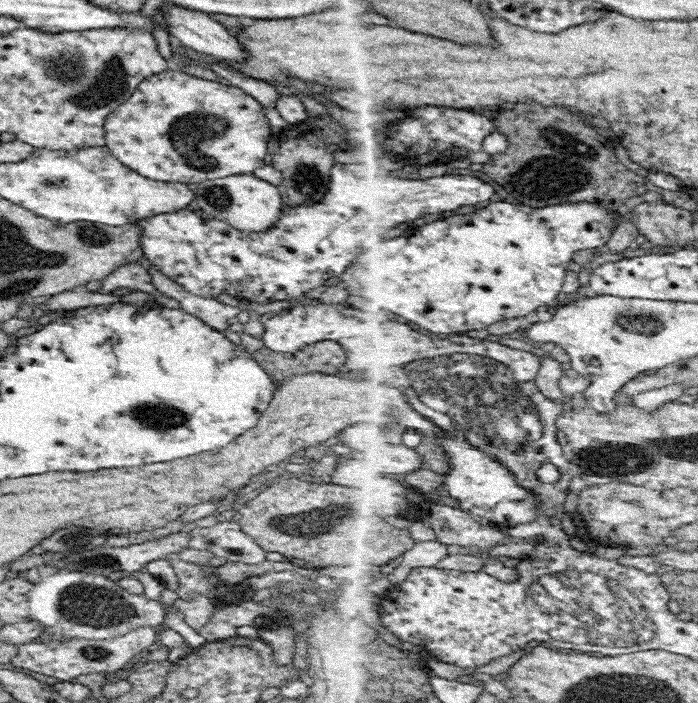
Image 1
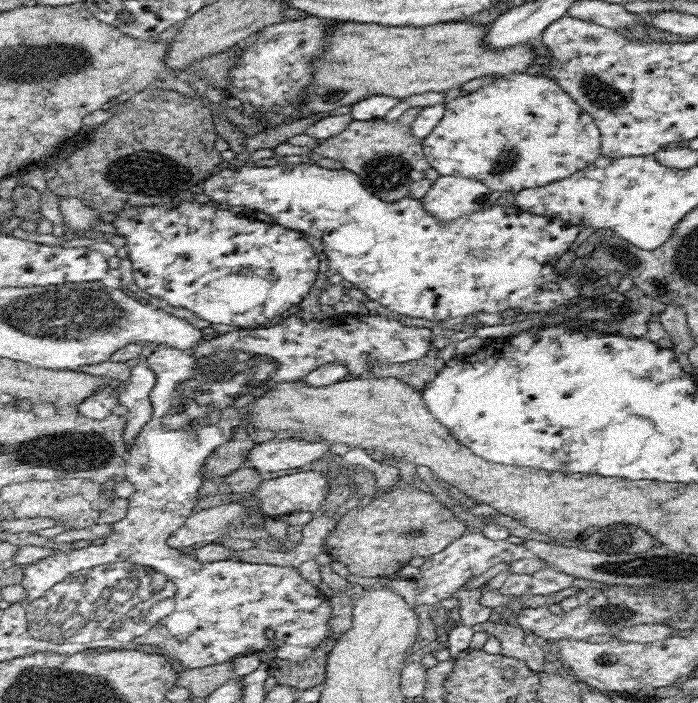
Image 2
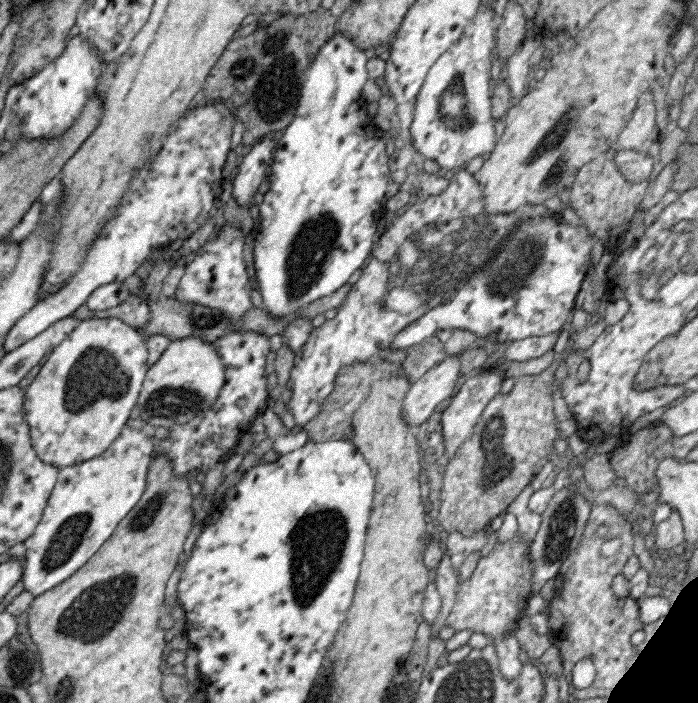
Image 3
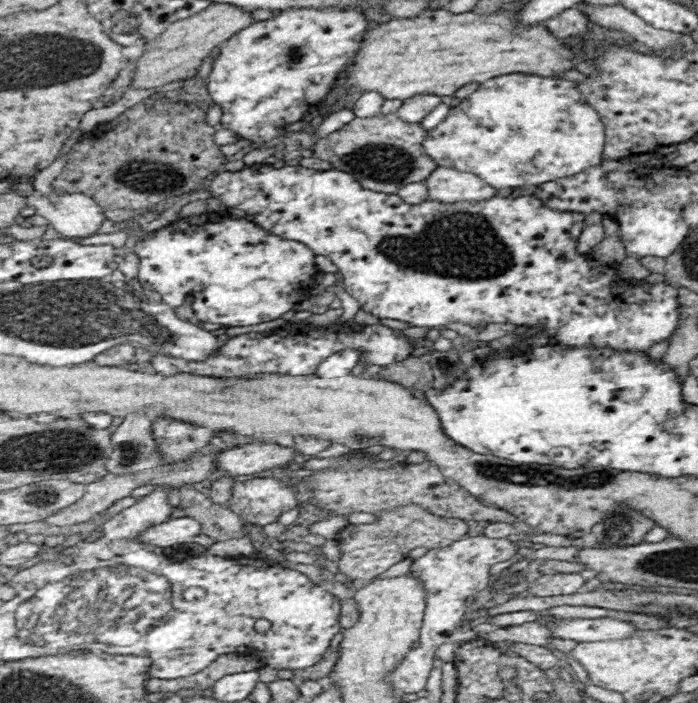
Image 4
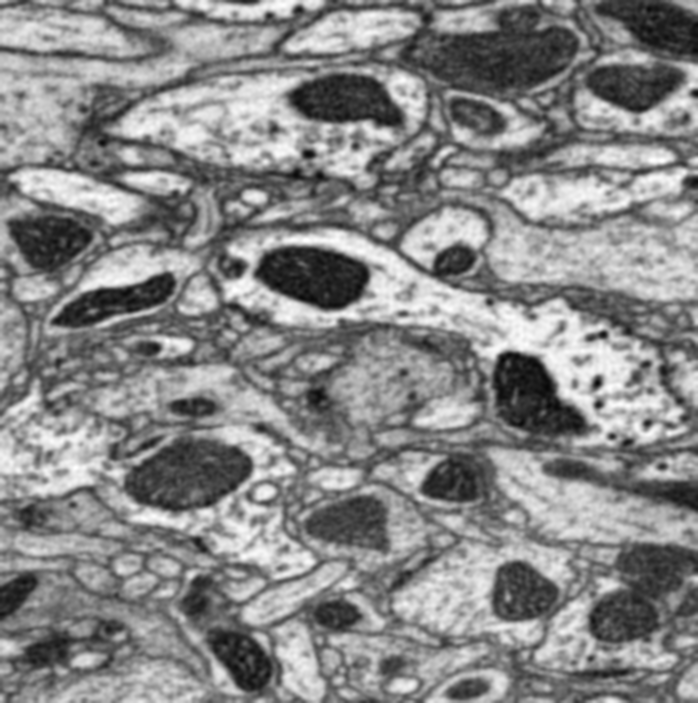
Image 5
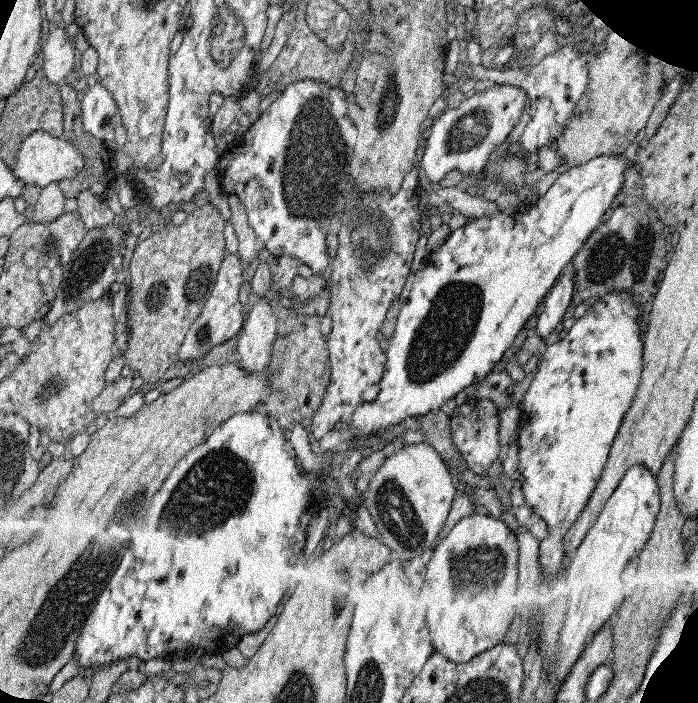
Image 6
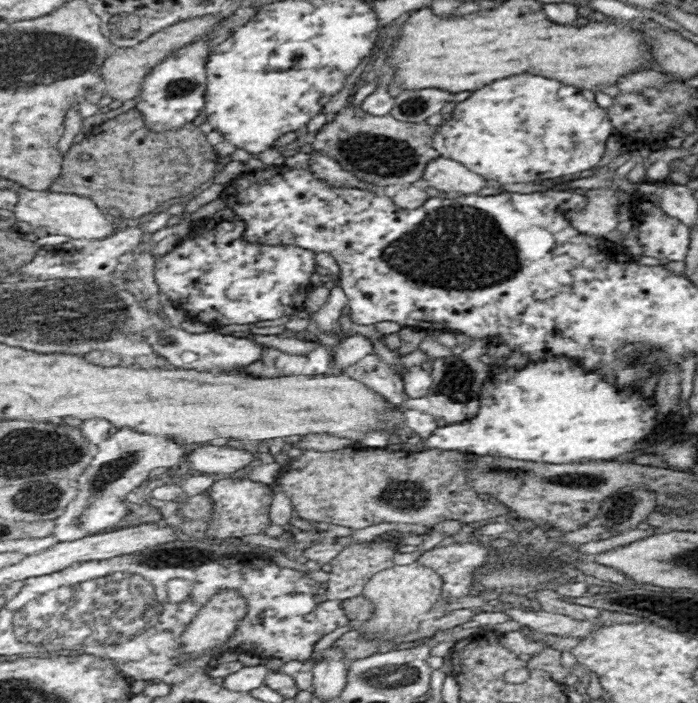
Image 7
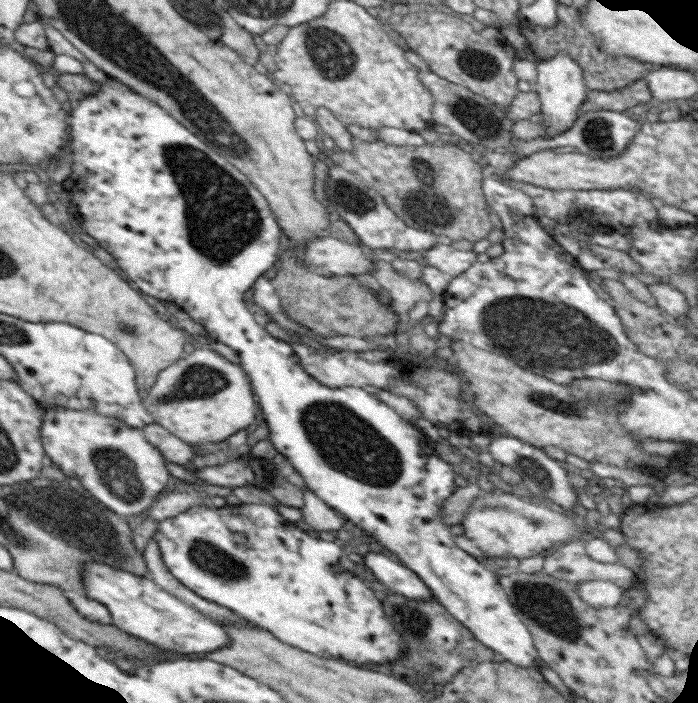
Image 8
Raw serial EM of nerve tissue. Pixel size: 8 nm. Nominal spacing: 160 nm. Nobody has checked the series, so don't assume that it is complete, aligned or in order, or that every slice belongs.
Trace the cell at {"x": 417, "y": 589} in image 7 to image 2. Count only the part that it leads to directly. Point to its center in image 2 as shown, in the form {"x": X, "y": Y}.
{"x": 362, "y": 688}

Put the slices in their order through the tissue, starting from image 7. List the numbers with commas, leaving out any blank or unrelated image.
7, 4, 2, 1, 3, 6, 8, 5

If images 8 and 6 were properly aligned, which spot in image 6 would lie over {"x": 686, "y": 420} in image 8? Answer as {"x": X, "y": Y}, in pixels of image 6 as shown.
{"x": 383, "y": 10}

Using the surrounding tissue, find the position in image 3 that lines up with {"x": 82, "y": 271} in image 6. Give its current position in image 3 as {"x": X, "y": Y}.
{"x": 566, "y": 517}

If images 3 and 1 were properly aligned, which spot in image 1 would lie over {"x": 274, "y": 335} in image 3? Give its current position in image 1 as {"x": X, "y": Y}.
{"x": 328, "y": 271}

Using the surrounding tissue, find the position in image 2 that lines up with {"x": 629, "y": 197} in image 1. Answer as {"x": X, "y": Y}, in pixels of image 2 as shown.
{"x": 68, "y": 190}

